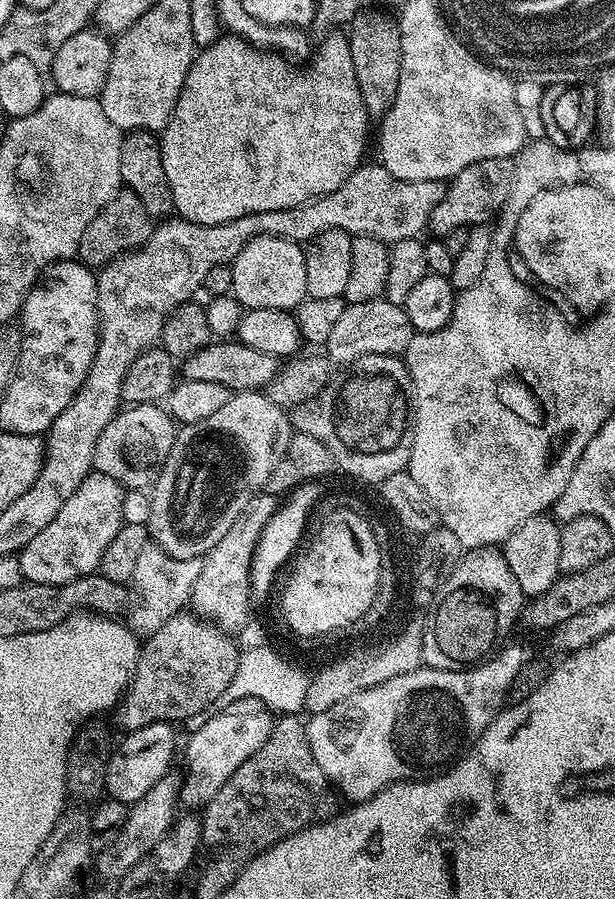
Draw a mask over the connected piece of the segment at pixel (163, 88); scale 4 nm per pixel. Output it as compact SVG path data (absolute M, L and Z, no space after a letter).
M141 13L133 21L131 27L125 31L123 40L117 45L116 43L113 45L107 76L99 90L98 99L103 116L118 132L161 131L175 111L177 95L184 84L188 69L182 68L184 50L178 50L178 48L182 48L182 42L168 42L168 40L176 40L170 36L178 36L174 32L180 32L180 28L174 22L162 20L162 16L166 16L166 14L154 14L152 16L154 20L148 20Z

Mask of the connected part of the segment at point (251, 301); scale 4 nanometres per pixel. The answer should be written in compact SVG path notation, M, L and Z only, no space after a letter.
M273 236L254 238L231 261L231 266L231 295L245 309L273 308L279 312L287 312L304 303L307 297L304 248L292 240Z

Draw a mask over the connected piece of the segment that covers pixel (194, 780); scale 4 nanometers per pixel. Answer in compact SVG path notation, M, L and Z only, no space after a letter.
M247 697L244 700L236 701L230 706L226 706L225 709L220 710L220 712L214 714L211 718L209 718L206 723L204 723L202 726L198 728L198 730L194 730L190 733L190 735L187 737L188 745L183 745L182 748L182 756L184 752L184 760L186 763L188 763L188 769L184 772L184 780L182 776L182 783L179 785L178 788L178 800L181 805L185 804L185 809L188 810L200 810L203 809L205 804L208 804L210 802L210 798L214 798L214 794L218 794L218 790L222 790L222 786L226 786L226 782L230 778L230 774L234 774L234 770L238 770L238 766L242 766L242 762L246 762L246 758L250 758L250 754L254 754L255 752L260 749L262 746L262 742L266 742L266 738L270 734L270 730L272 729L272 725L274 723L274 716L271 711L268 710L264 706L264 704L261 701L255 700L252 697Z

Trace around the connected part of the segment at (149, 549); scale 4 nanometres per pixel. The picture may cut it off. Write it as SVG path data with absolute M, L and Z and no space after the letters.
M149 540L146 546L142 546L131 579L131 583L136 584L136 592L140 595L140 601L137 604L135 601L131 605L130 611L127 613L128 621L126 620L132 635L137 638L152 636L158 630L162 630L162 626L166 626L166 622L170 622L170 618L185 611L186 605L192 599L192 591L188 588L188 584L194 586L194 582L198 582L198 574L202 574L203 569L203 557L194 557L181 562L167 555L152 540Z

